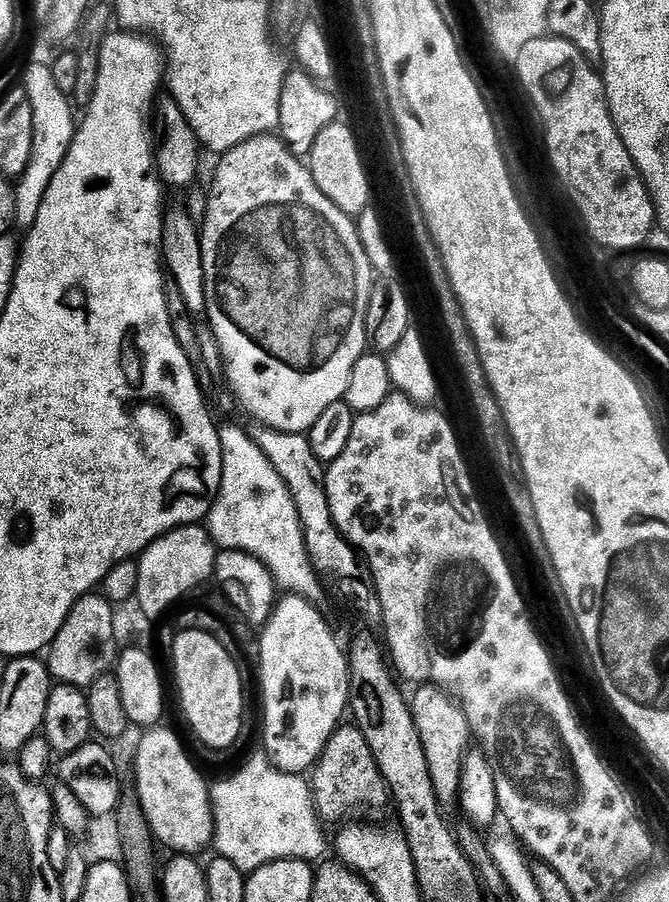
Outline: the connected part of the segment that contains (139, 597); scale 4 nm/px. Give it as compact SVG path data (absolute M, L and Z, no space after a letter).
M183 524L171 532L165 532L144 549L138 557L138 586L134 597L139 611L150 618L157 618L175 600L180 600L191 588L199 586L203 580L212 580L216 571L218 545L212 540L207 527L200 524Z

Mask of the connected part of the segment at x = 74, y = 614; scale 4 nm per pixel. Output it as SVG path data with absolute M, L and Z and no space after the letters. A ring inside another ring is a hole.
M103 595L80 597L46 652L47 668L53 681L84 690L98 677L113 671L118 659L118 647L116 648L116 616L112 612L115 612L113 605Z

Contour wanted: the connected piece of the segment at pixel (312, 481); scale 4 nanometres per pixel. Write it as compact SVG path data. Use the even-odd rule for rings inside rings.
M259 422L252 424L250 435L253 442L270 458L270 462L282 474L286 486L292 492L296 509L300 515L300 524L304 527L304 541L308 557L312 559L312 567L321 577L336 580L336 588L348 599L348 604L364 620L381 619L380 598L375 587L370 586L367 579L360 577L362 564L358 559L357 549L348 543L348 539L336 528L334 518L330 514L330 502L324 489L325 465L314 454L307 435L298 432L280 432L277 428L268 428Z

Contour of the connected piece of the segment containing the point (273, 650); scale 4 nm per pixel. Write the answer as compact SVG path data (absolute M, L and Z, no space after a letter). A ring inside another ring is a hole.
M284 594L275 601L268 625L260 636L260 688L264 691L263 751L272 757L285 772L304 774L328 745L328 739L341 727L344 711L350 708L352 669L348 666L348 652L336 641L328 620L311 604L304 594Z

